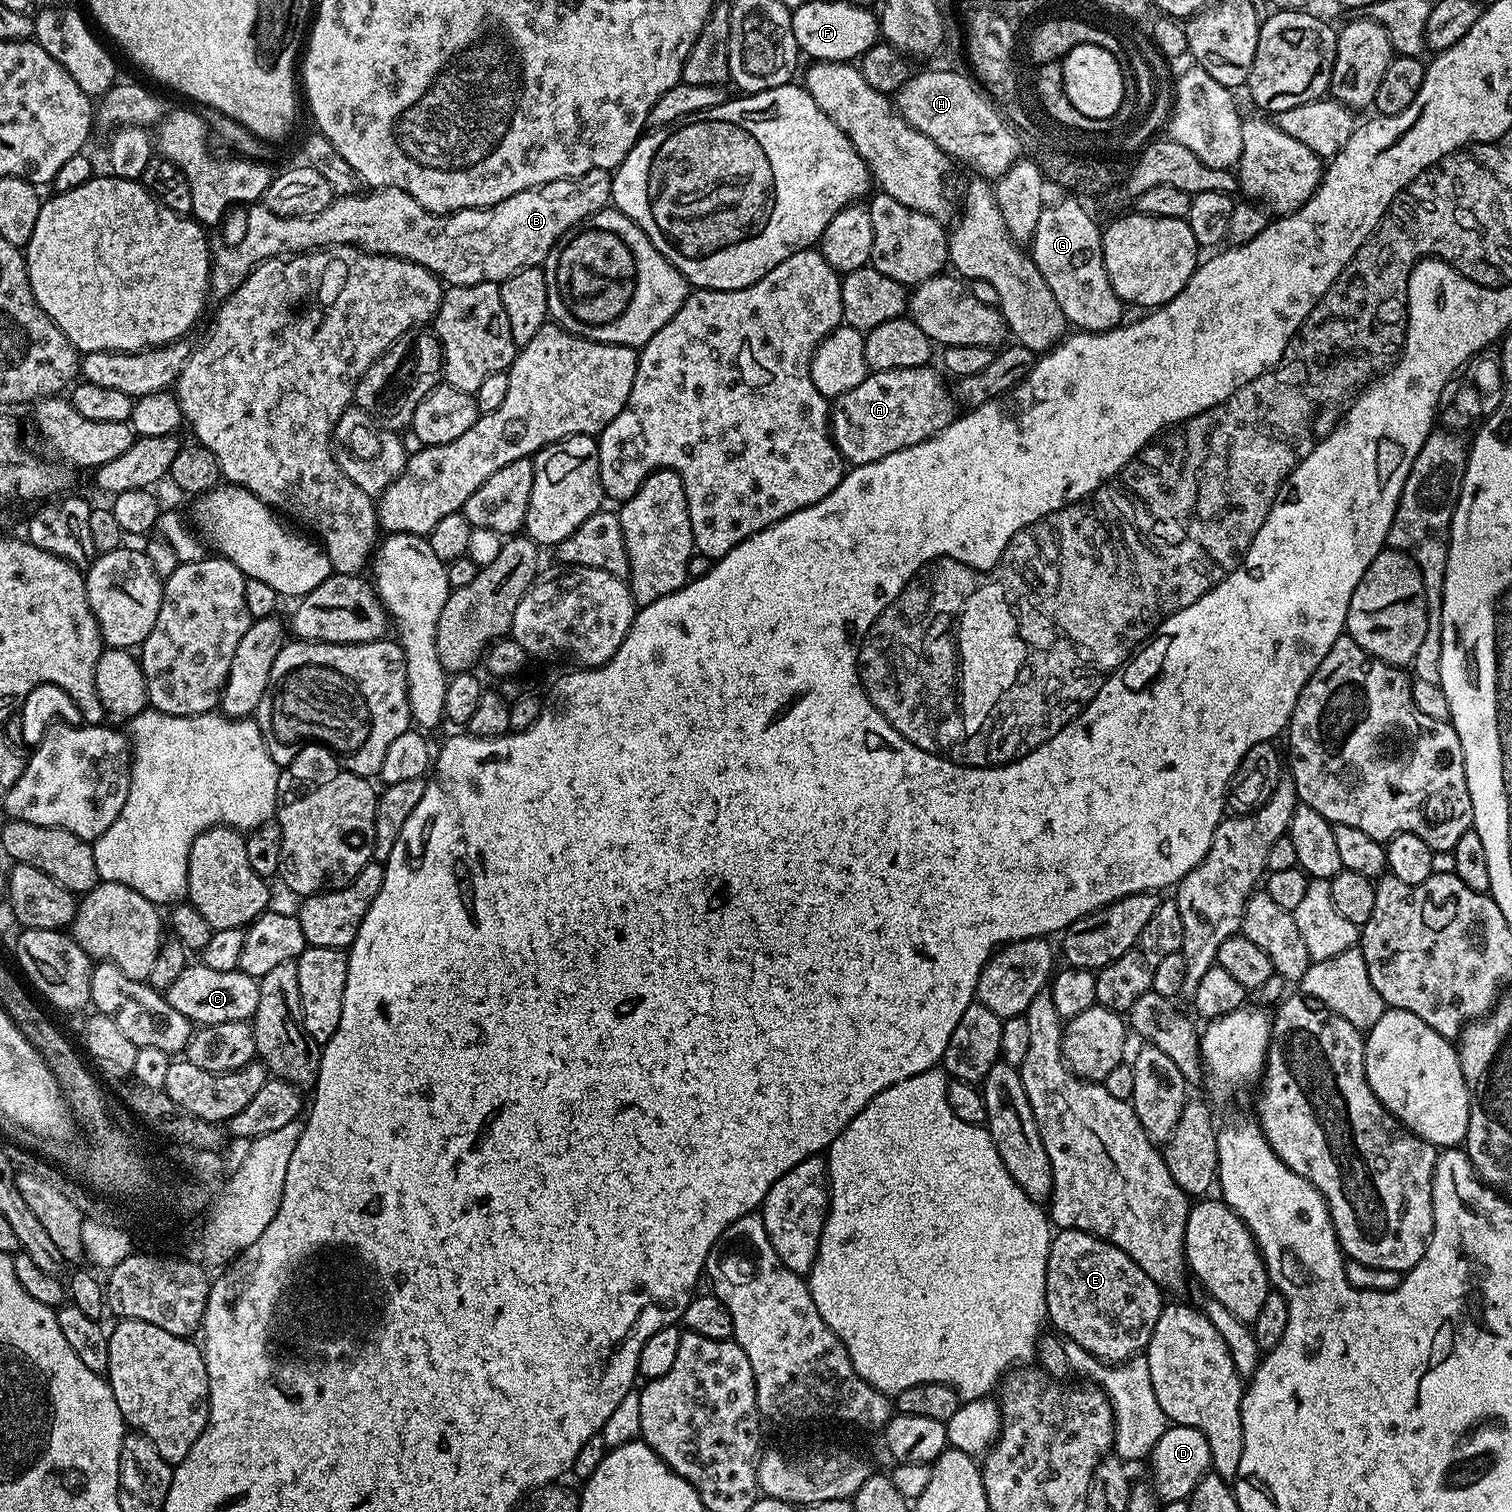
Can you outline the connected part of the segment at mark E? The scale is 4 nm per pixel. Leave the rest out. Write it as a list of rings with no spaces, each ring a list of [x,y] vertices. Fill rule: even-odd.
[[[1061,1229],[1052,1238],[1047,1259],[1047,1314],[1057,1333],[1107,1363],[1122,1363],[1147,1349],[1164,1305],[1163,1289],[1128,1254],[1088,1232]]]

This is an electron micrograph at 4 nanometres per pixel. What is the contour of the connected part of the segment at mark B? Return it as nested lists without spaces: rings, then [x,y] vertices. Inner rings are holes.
[[[607,168],[590,170],[575,180],[556,180],[553,184],[545,184],[543,188],[519,192],[489,208],[464,208],[451,214],[426,210],[421,204],[414,202],[410,194],[397,188],[378,188],[365,193],[365,196],[336,196],[332,204],[317,216],[279,216],[262,202],[247,205],[243,209],[244,221],[240,224],[240,233],[233,240],[220,240],[217,244],[215,241],[211,245],[212,273],[208,279],[211,295],[216,298],[230,295],[252,273],[252,269],[264,260],[311,252],[333,244],[350,244],[364,252],[374,252],[377,256],[397,256],[418,266],[426,266],[426,270],[439,276],[448,286],[482,282],[494,284],[523,268],[543,265],[550,250],[565,232],[582,223],[587,216],[609,207],[612,199],[612,172]]]

